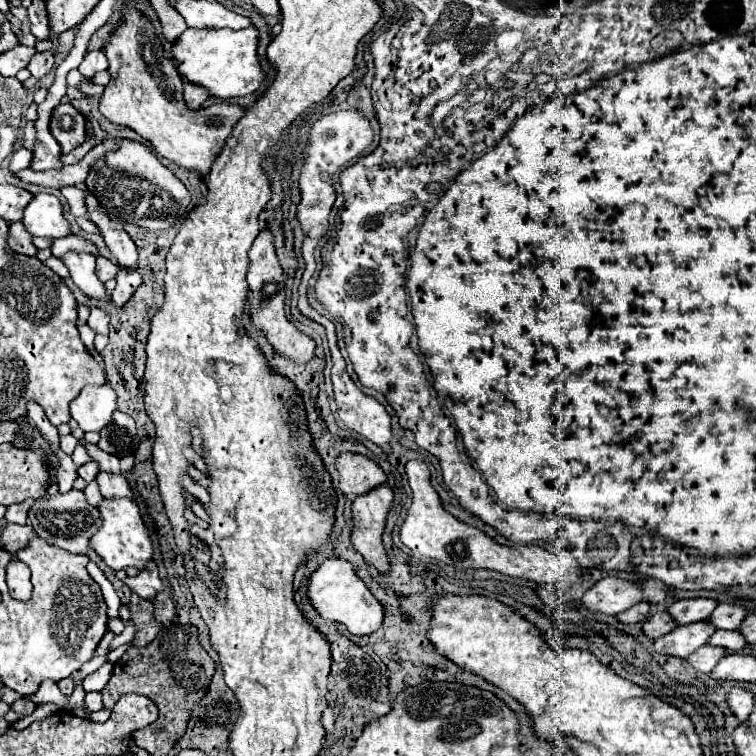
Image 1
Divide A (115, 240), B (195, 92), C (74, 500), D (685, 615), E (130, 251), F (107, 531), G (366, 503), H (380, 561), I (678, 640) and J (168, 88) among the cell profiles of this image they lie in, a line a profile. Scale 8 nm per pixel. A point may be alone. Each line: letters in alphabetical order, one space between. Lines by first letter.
A E
B
C
D
F
G H
I
J

